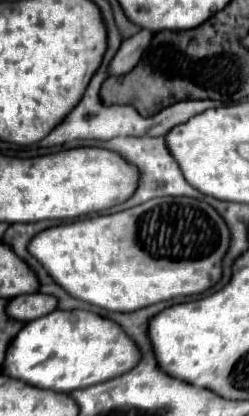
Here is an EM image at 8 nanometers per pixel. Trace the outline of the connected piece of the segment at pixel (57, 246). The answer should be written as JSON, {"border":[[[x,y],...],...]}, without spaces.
{"border":[[[159,197],[113,215],[79,219],[45,229],[29,243],[29,253],[37,257],[51,277],[73,297],[107,311],[137,311],[153,303],[175,297],[197,295],[221,279],[221,261],[229,249],[231,231],[223,217],[205,201],[191,197]]]}

